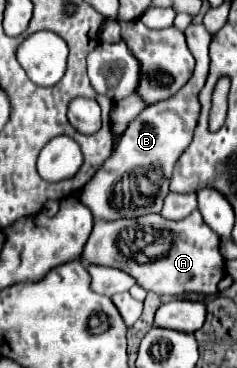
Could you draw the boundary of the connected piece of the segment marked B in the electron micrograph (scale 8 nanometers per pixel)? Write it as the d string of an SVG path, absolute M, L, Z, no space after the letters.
M190 24L184 30L186 44L196 58L196 70L188 84L174 94L172 98L158 102L156 106L144 108L134 122L126 128L118 140L112 156L96 172L96 176L82 188L80 202L88 206L94 214L94 220L118 220L118 218L138 218L150 212L160 212L166 194L170 192L170 178L174 166L182 152L188 148L194 136L194 128L200 118L200 100L198 94L208 78L208 46L210 34L202 24Z

